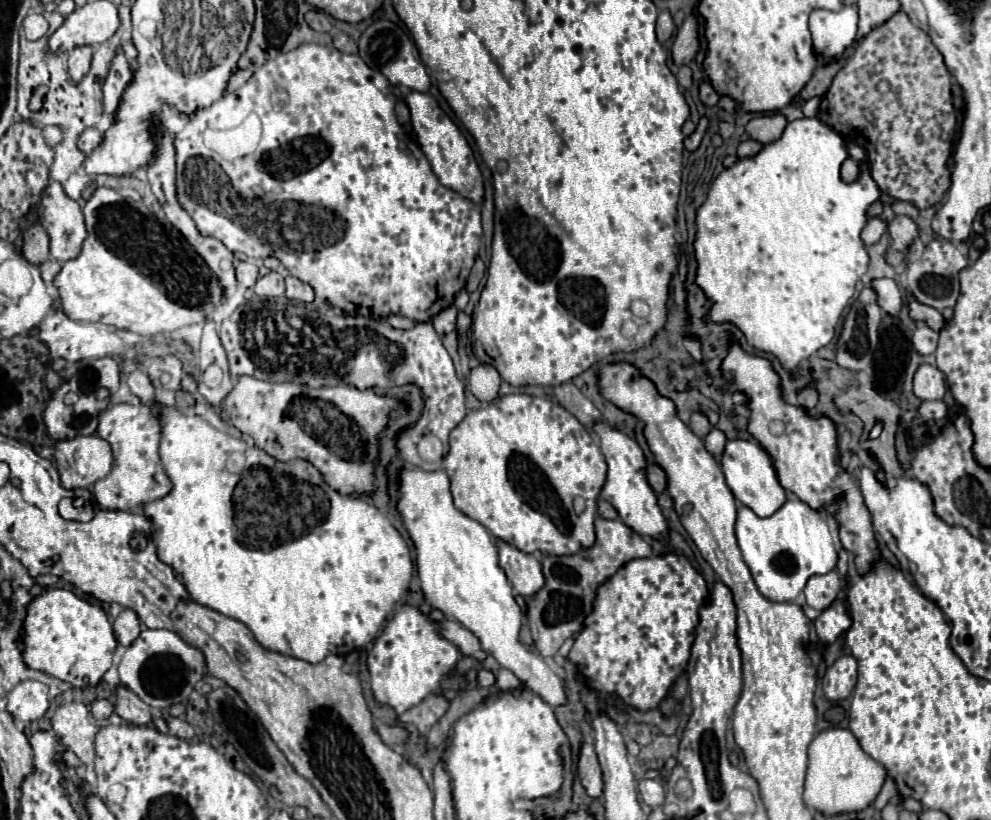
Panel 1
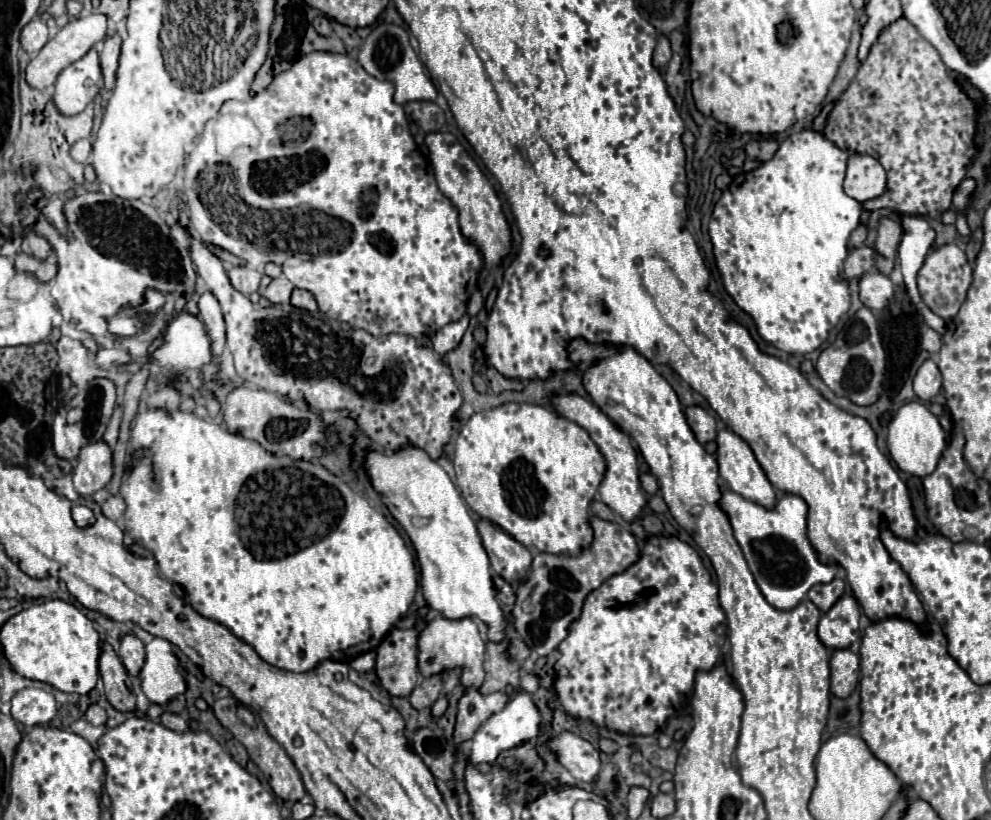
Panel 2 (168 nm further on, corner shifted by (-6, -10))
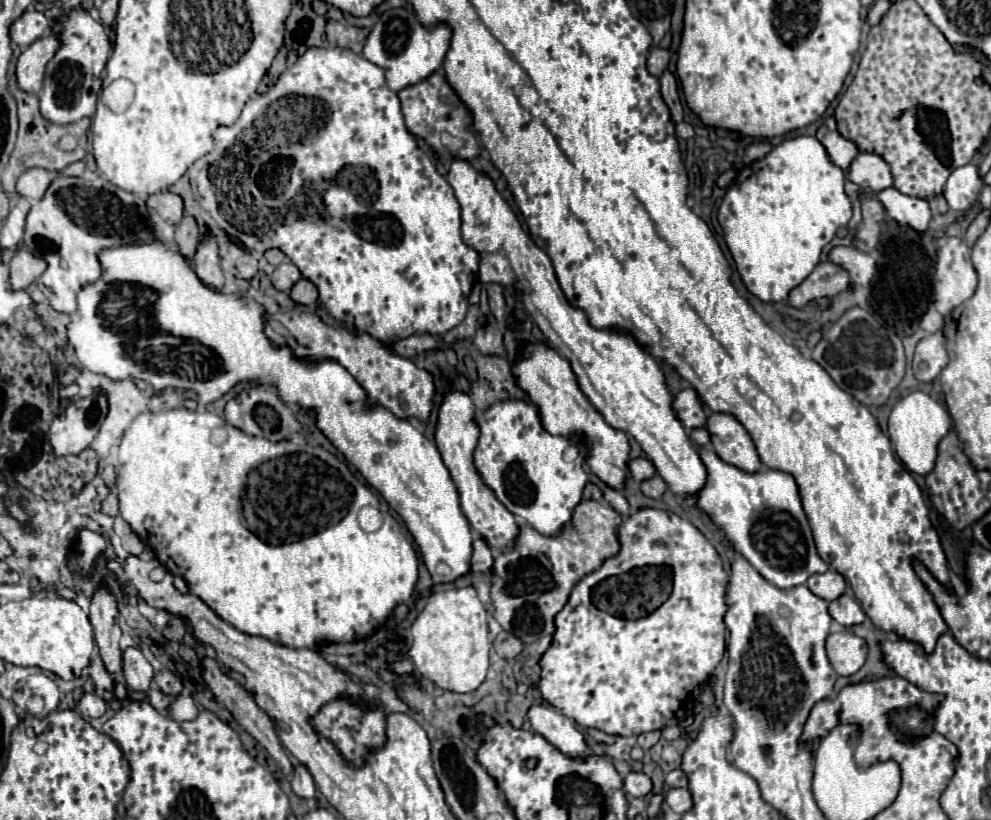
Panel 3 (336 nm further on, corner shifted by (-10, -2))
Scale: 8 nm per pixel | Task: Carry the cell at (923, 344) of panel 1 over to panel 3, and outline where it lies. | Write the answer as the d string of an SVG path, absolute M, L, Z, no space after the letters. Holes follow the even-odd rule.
M928 310L922 320L920 320L920 328L928 334L934 334L934 332L940 332L942 330L942 324L944 324L944 318L942 314L938 314L936 310Z

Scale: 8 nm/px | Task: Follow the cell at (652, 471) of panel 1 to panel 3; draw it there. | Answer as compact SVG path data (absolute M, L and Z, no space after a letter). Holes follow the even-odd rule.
M634 458L630 460L630 474L638 480L638 482L644 482L644 480L650 480L656 476L656 468L650 460L646 458Z

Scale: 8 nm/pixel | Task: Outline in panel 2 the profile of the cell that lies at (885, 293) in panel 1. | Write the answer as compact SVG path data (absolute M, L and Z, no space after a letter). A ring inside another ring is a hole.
M880 272L862 274L858 288L860 288L860 302L872 312L880 312L894 296L894 284Z

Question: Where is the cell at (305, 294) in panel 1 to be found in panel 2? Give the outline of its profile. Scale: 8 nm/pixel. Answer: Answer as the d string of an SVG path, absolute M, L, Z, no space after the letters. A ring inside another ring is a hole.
M294 290L292 292L292 306L302 310L316 310L316 300L308 290Z

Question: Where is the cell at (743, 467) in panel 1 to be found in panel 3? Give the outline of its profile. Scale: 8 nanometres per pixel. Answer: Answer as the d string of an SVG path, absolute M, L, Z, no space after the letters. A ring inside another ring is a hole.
M712 412L706 430L710 432L714 452L728 464L744 470L744 472L758 472L762 468L760 456L754 448L754 442L746 428L732 416L732 414L718 414Z

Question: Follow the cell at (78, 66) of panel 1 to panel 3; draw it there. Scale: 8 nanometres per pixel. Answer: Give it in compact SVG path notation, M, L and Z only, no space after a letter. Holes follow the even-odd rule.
M82 8L66 12L62 16L62 26L62 50L58 50L58 54L46 66L44 86L40 92L40 110L44 118L50 118L50 122L70 124L82 118L92 118L98 94L102 90L102 72L110 58L112 44L106 26L92 20L92 16Z

